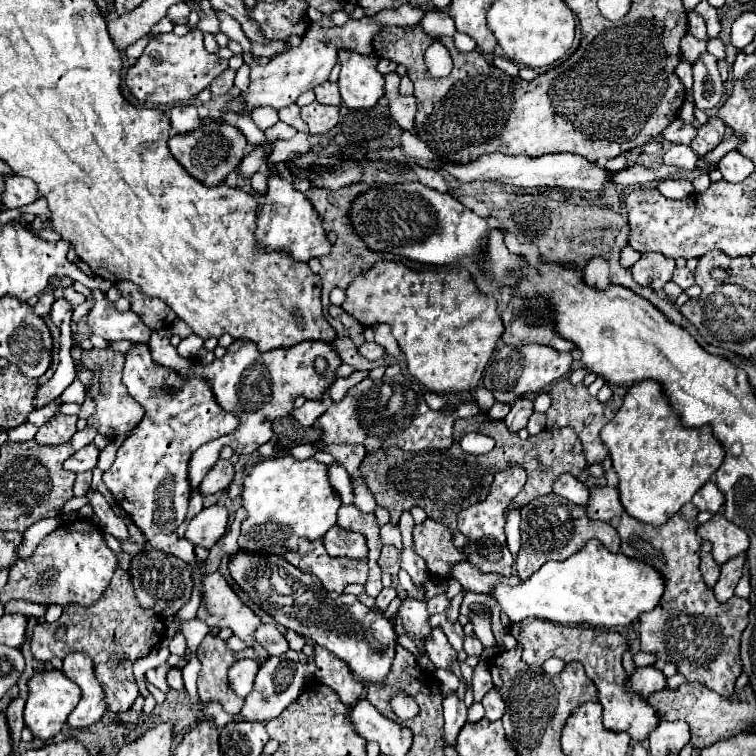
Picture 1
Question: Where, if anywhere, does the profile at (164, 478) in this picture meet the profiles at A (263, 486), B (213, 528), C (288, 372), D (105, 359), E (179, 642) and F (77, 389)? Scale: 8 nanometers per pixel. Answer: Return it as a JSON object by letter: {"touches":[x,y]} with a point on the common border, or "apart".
{"A":"apart","B":{"touches":[196,545]},"C":{"touches":[179,372]},"D":{"touches":[131,396]},"E":"apart","F":"apart"}

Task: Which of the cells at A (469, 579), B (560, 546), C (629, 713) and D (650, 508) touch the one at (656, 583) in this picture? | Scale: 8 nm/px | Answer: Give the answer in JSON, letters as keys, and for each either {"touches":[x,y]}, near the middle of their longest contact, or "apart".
{"A":{"touches":[494,586]},"B":{"touches":[573,554]},"C":{"touches":[563,623]},"D":"apart"}

